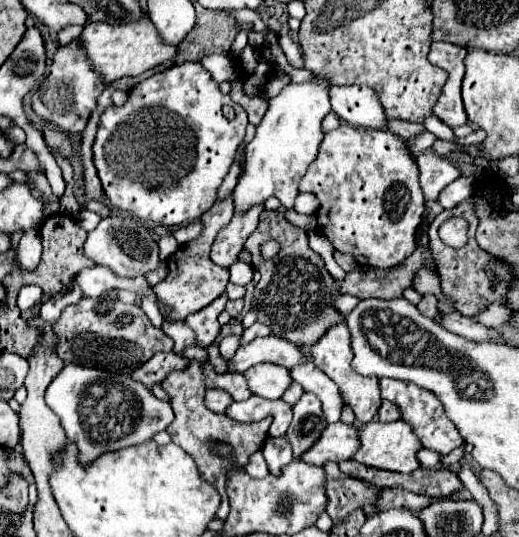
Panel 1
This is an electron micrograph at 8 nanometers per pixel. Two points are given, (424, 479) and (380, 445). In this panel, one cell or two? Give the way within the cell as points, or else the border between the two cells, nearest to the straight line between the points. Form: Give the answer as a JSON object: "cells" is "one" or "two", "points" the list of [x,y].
{"cells":"two","points":[[353,459],[366,466],[406,474],[414,472],[414,470],[420,467]]}

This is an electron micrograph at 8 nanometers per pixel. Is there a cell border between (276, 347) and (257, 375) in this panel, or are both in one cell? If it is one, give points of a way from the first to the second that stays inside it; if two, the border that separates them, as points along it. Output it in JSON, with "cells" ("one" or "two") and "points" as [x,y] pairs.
{"cells":"two","points":[[243,373],[252,368],[252,366],[263,363],[272,363],[291,369]]}

